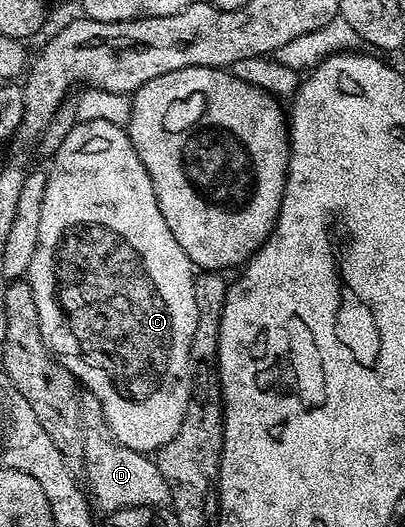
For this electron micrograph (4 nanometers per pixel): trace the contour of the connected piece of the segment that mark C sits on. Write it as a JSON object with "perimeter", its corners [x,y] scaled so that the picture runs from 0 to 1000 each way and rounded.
{"perimeter":[[[267,228],[195,231],[178,243],[178,250],[168,250],[158,273],[148,273],[143,287],[128,294],[126,307],[133,309],[114,330],[109,380],[99,387],[99,448],[89,455],[89,478],[79,486],[69,514],[69,533],[89,569],[89,592],[99,600],[99,630],[109,638],[109,653],[165,706],[180,710],[210,738],[215,732],[232,746],[232,755],[262,791],[259,814],[272,829],[306,843],[306,850],[378,863],[405,843],[415,843],[415,835],[425,835],[435,820],[444,820],[454,782],[464,782],[464,759],[479,727],[469,706],[469,662],[474,630],[484,630],[489,605],[479,545],[484,507],[464,493],[454,471],[435,463],[435,448],[425,448],[425,433],[415,433],[415,417],[405,417],[405,402],[395,402],[375,342],[326,273],[319,252],[304,241],[267,235]]]}

